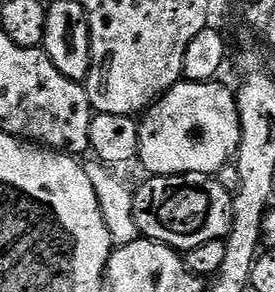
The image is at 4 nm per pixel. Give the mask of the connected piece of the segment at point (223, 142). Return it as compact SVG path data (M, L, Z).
M218 80L214 81L180 81L179 84L174 85L168 93L164 93L150 109L142 114L139 121L139 156L137 158L138 164L143 164L148 174L157 177L168 177L169 175L177 175L178 173L210 173L212 175L218 174L221 167L225 167L238 154L239 140L243 132L239 126L239 103L234 92L231 93L225 86L219 85Z

